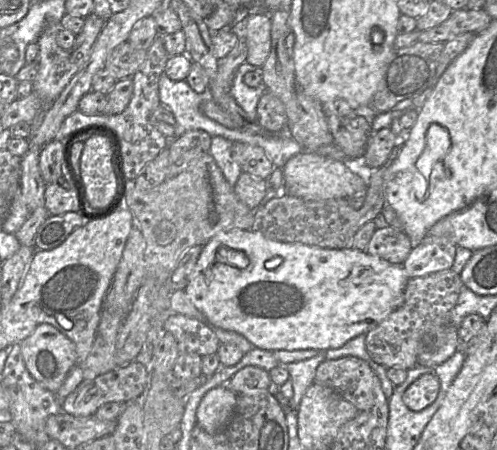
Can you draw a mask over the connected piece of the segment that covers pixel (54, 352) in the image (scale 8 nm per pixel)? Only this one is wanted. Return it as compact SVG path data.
M42 323L20 343L26 368L44 388L56 393L77 364L76 348L57 328Z

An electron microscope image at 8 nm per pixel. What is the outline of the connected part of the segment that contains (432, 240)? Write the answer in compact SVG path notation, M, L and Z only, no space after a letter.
M426 235L415 247L412 247L407 259L403 263L403 268L410 279L426 276L435 272L452 269L456 245L445 237Z

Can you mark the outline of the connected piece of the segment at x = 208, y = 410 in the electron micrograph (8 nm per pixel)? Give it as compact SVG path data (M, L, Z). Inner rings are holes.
M225 385L208 391L197 408L196 422L209 434L222 431L231 420L237 402L236 393Z

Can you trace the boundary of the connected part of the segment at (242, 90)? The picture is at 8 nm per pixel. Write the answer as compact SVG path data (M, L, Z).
M244 62L241 64L234 76L230 94L234 97L237 104L245 111L245 113L253 121L258 121L257 107L258 103L265 92L264 87L251 88L244 82L244 76L250 71L255 71L257 68L254 65Z

